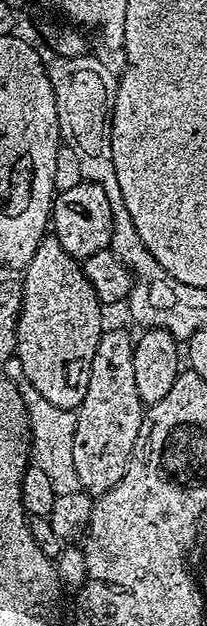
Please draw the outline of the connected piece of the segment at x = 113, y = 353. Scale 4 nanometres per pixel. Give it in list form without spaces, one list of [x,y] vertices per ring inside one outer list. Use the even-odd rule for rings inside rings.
[[[104,330],[93,357],[89,393],[85,393],[85,401],[77,409],[78,425],[73,439],[79,483],[91,497],[104,495],[122,481],[145,431],[145,404],[137,391],[134,357],[133,335],[131,339],[127,331]]]

